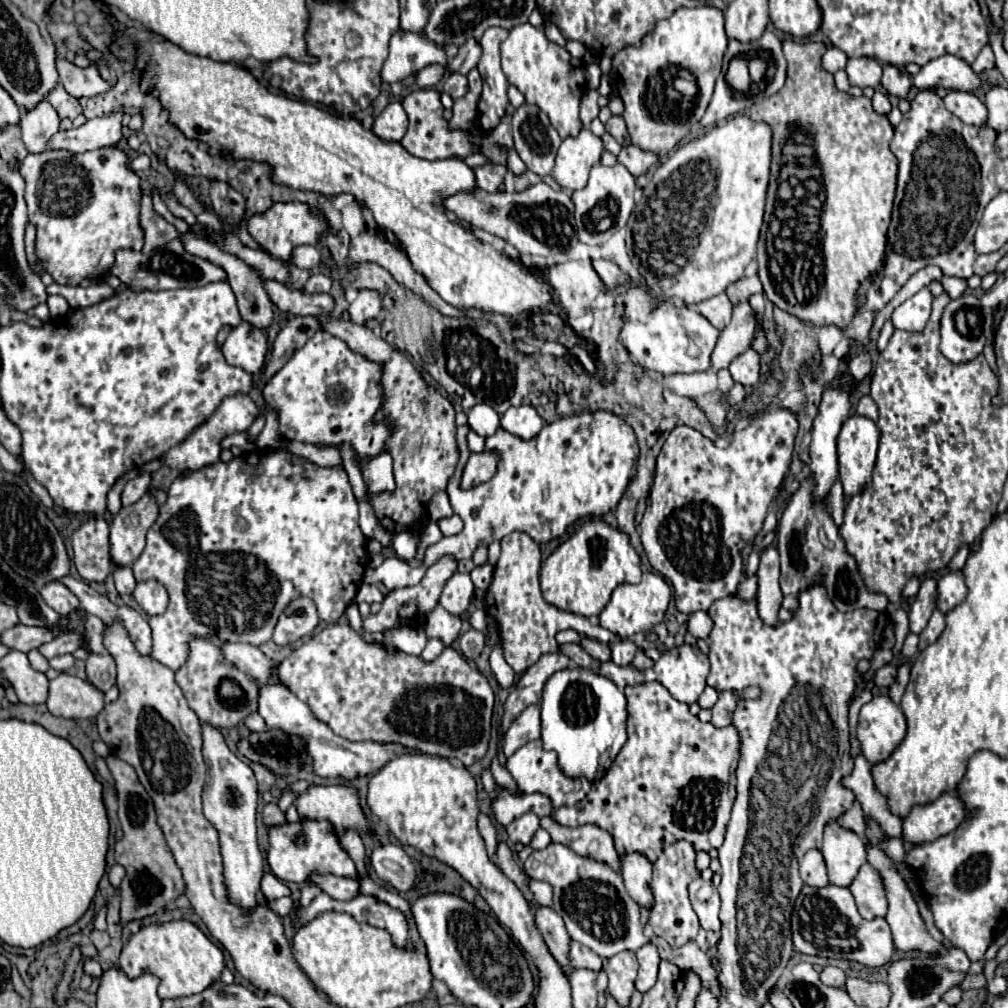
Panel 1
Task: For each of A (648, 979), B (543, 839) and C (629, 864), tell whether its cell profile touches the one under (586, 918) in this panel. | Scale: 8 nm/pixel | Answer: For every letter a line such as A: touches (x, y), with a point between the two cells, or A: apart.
A: touches (655, 946)
B: touches (544, 848)
C: touches (628, 892)

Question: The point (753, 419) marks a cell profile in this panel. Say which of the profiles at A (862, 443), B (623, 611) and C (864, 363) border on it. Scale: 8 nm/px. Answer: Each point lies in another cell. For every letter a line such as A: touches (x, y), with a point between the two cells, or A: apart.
A: apart
B: touches (665, 580)
C: apart

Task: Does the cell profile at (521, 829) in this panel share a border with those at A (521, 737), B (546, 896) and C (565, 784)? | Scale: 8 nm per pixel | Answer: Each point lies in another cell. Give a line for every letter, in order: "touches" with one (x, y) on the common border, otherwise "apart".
A: apart
B: apart
C: apart

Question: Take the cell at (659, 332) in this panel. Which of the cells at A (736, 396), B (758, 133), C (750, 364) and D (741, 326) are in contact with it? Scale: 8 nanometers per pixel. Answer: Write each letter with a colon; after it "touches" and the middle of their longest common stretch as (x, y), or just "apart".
A: apart
B: touches (687, 304)
C: apart
D: touches (713, 349)

